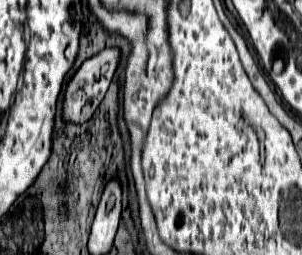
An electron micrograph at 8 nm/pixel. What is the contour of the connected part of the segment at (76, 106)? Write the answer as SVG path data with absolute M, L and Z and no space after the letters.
M106 47L84 61L64 93L64 121L86 123L104 99L120 63L120 49Z

